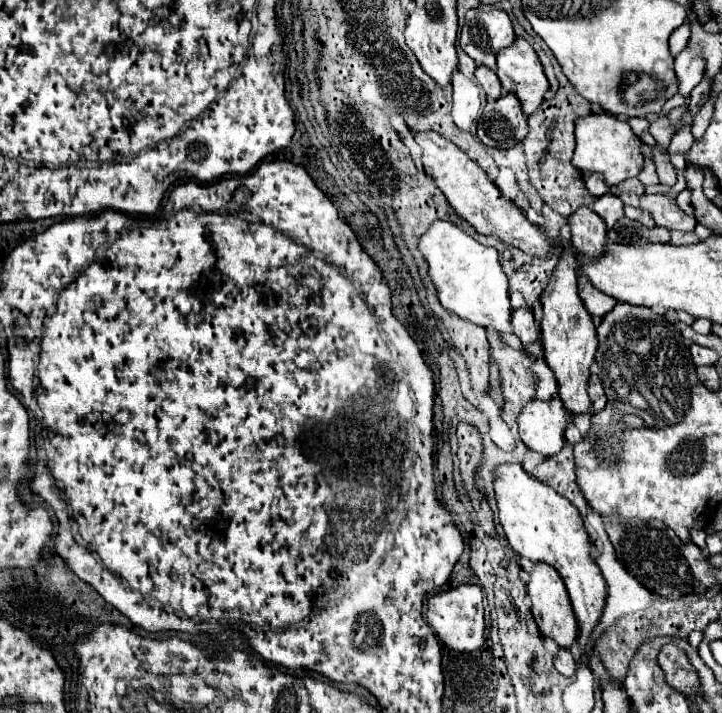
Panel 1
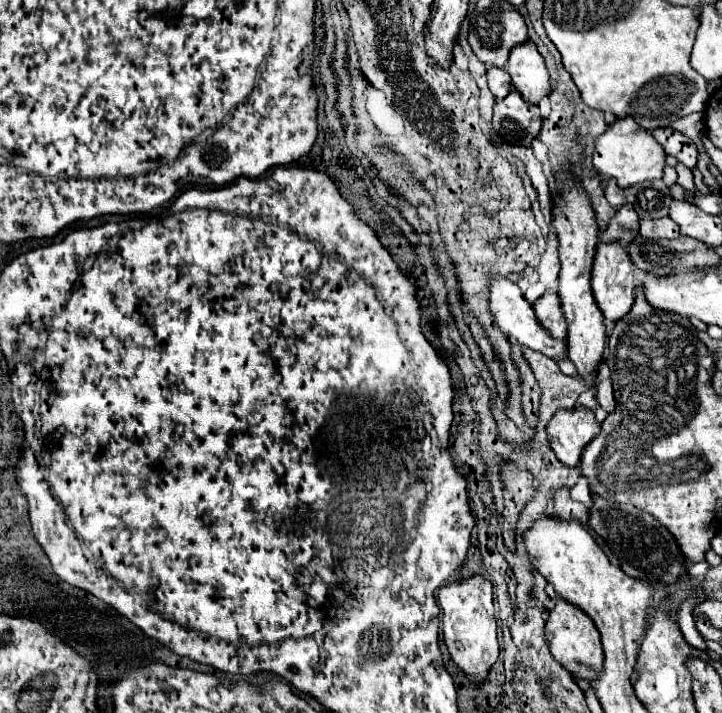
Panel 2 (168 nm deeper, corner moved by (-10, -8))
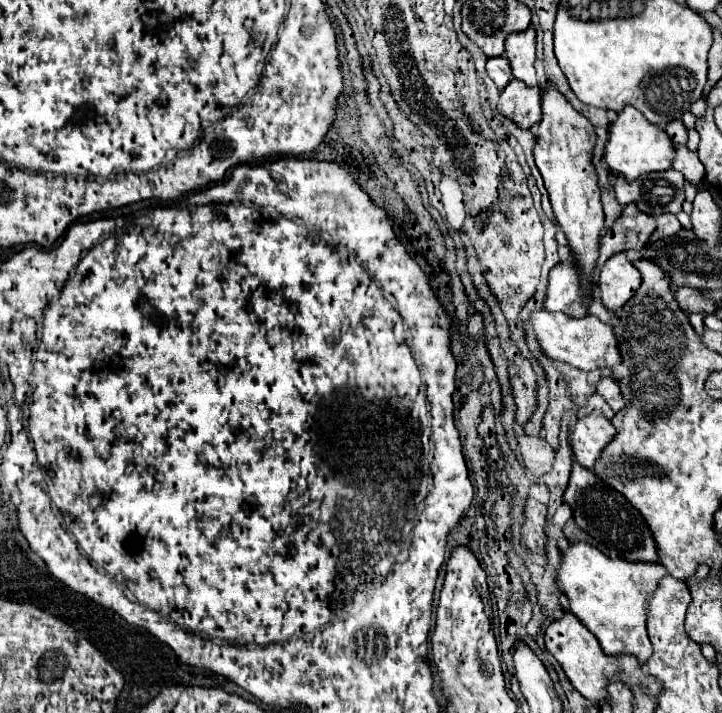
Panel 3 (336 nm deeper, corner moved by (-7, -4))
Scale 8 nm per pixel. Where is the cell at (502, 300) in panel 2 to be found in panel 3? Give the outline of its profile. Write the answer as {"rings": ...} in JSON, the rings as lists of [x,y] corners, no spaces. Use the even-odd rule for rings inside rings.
{"rings":[[[532,310],[530,312],[530,324],[534,328],[534,334],[544,350],[544,354],[552,360],[566,362],[580,370],[590,368],[612,368],[620,362],[620,354],[616,348],[616,338],[612,332],[612,326],[602,324],[596,316],[584,316],[584,318],[570,318],[562,312],[548,312],[548,310]]]}

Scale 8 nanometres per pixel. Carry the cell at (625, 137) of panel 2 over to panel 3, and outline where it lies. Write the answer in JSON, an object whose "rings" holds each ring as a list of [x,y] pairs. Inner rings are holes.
{"rings":[[[626,106],[608,130],[608,142],[604,148],[604,160],[612,172],[618,172],[626,180],[636,180],[642,174],[668,170],[674,160],[674,146],[666,132],[650,124],[634,106]]]}

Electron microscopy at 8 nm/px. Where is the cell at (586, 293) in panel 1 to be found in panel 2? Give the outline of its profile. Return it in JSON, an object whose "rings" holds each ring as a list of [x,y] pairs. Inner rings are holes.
{"rings":[[[599,244],[597,254],[595,254],[595,264],[593,264],[593,294],[595,300],[607,320],[619,320],[623,318],[633,304],[633,292],[635,292],[635,266],[627,254],[627,250],[621,244]]]}

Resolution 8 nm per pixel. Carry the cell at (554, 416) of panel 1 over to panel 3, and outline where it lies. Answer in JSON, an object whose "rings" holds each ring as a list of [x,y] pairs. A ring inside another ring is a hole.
{"rings":[[[592,410],[576,420],[574,428],[568,432],[568,444],[578,464],[592,468],[602,448],[612,440],[614,434],[616,428],[604,418],[604,414],[600,410]]]}

